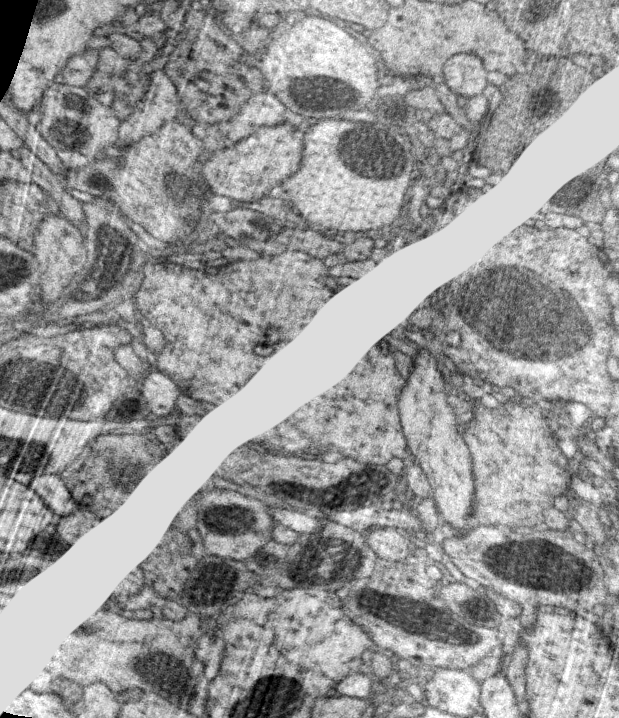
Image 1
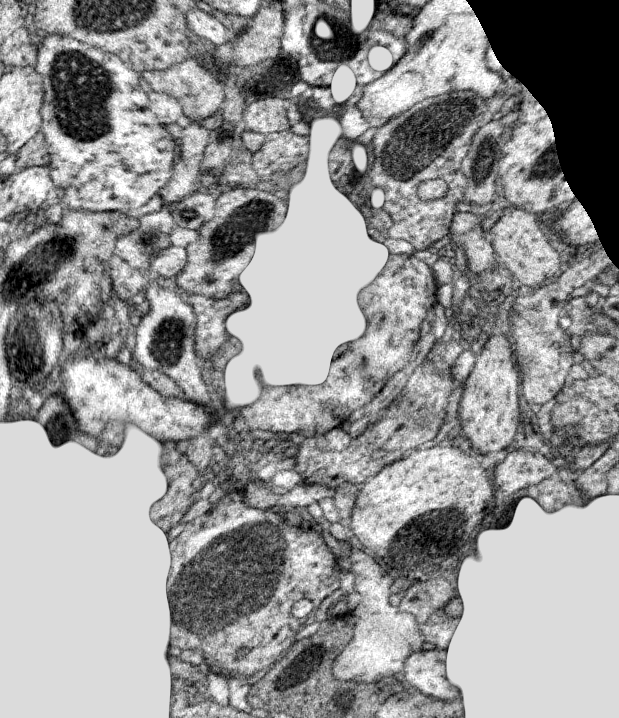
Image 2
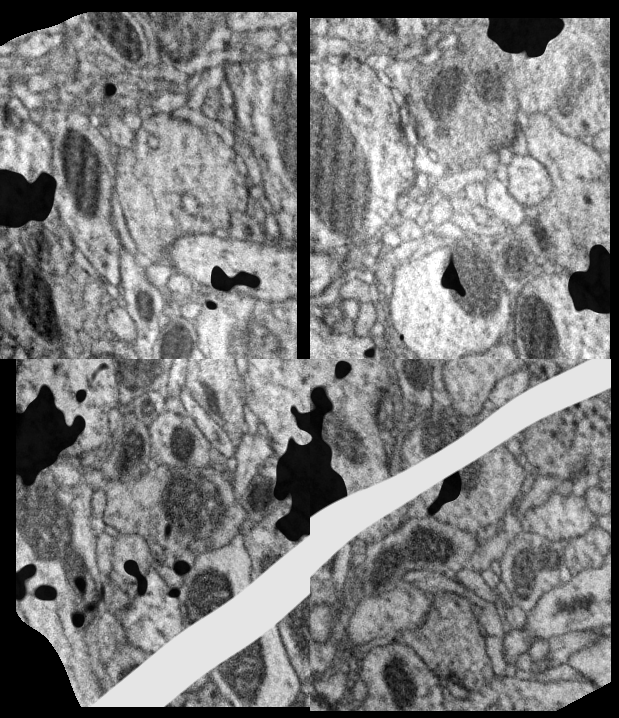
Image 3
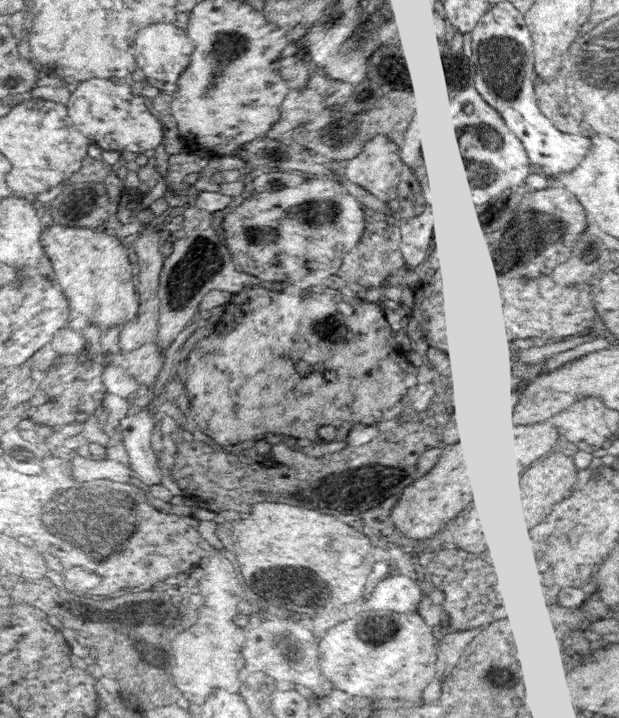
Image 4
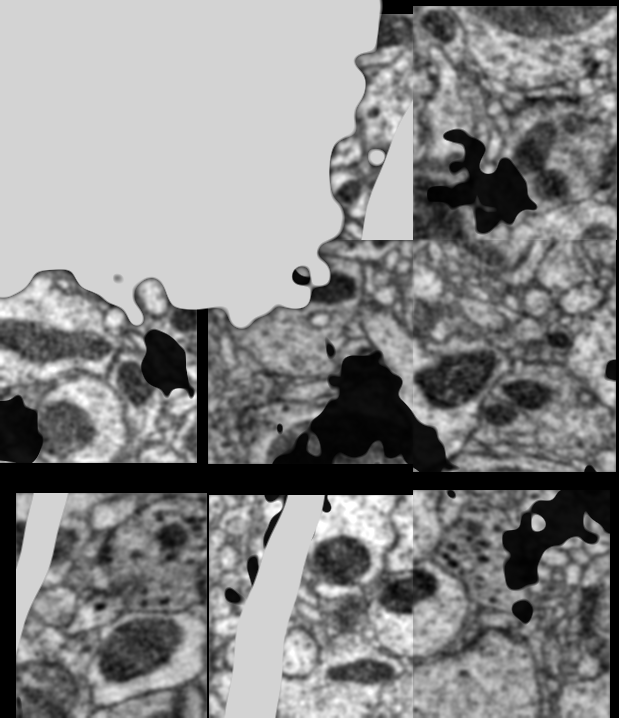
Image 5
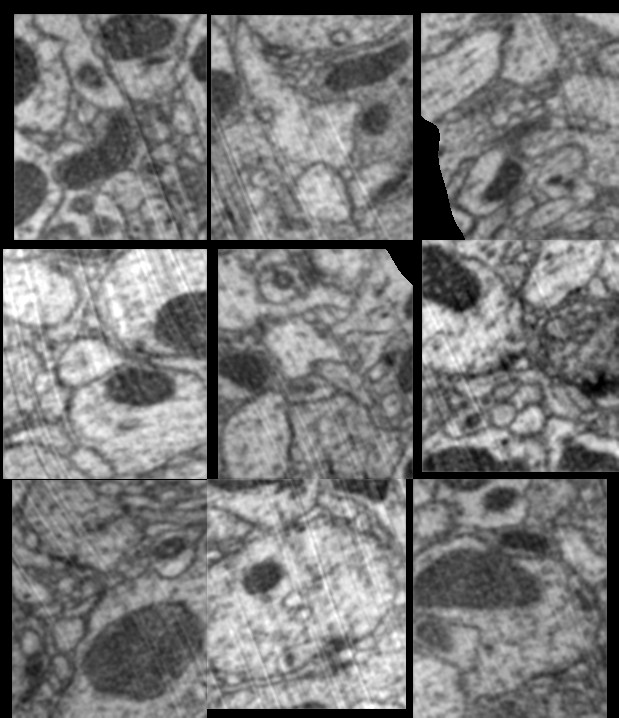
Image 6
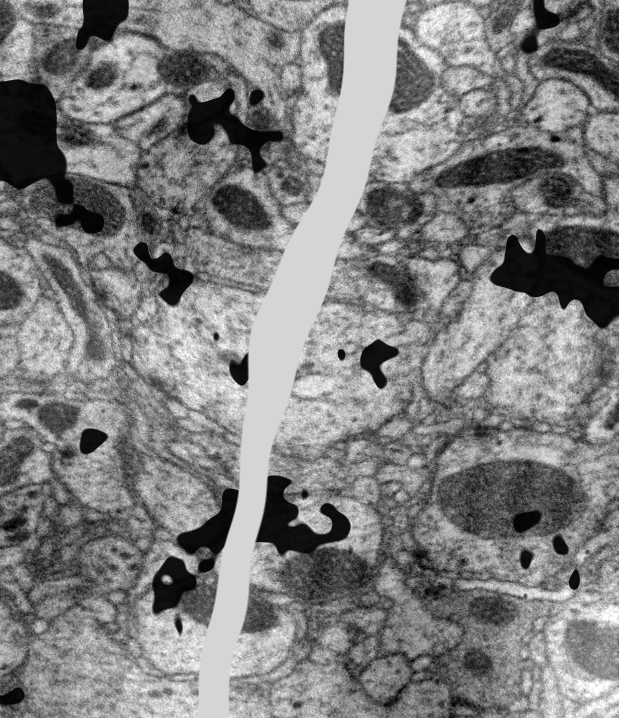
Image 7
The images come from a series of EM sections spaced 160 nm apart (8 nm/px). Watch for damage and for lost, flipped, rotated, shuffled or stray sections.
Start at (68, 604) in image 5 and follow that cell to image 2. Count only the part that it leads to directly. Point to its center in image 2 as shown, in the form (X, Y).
(267, 116)

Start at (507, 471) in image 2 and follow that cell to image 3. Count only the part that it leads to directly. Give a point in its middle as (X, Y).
(510, 389)

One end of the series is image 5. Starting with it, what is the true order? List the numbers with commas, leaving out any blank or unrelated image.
5, 3, 1, 7, 2, 6, 4

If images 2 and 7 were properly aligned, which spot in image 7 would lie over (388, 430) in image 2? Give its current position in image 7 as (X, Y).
(307, 471)

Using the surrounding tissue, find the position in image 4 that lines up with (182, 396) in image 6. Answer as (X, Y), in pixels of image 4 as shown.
(352, 642)

